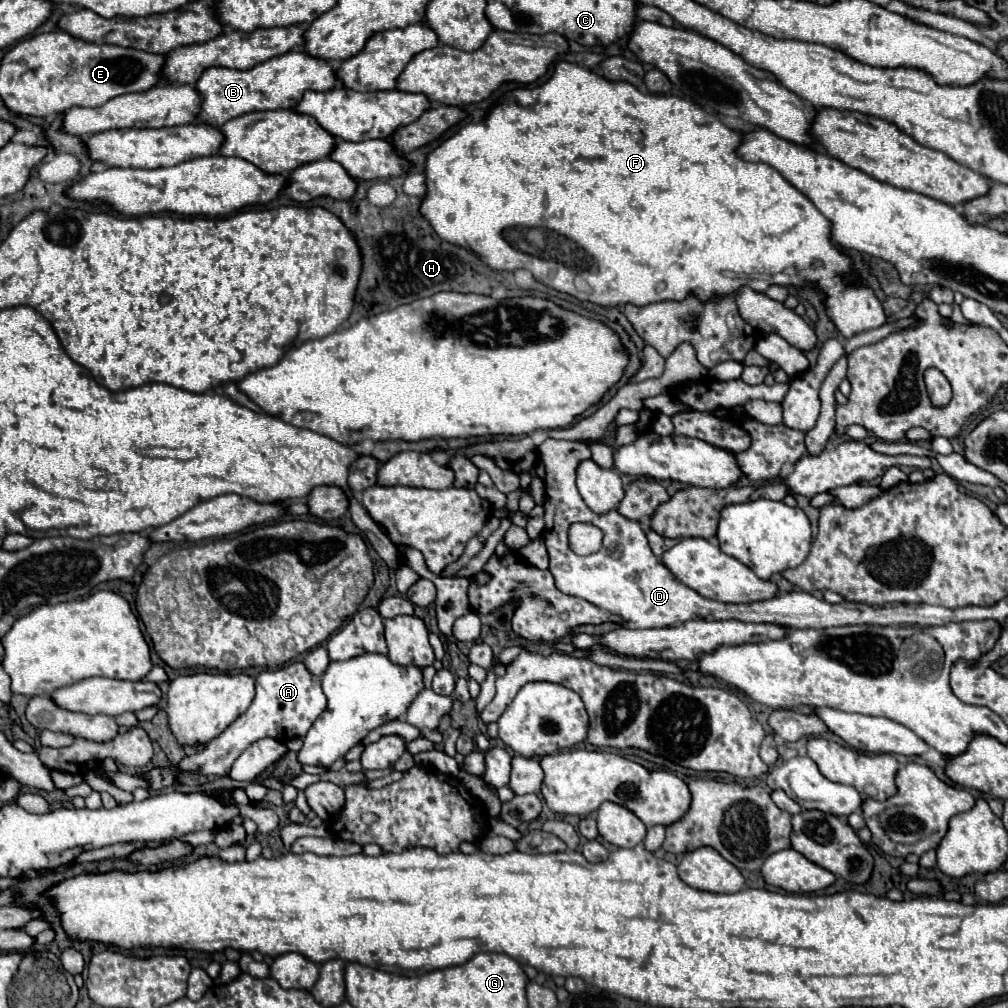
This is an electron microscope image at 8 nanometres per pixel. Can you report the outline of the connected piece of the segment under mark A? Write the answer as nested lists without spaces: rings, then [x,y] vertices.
[[[292,662],[278,670],[262,670],[256,676],[256,698],[250,708],[238,716],[218,738],[206,744],[202,752],[190,752],[180,764],[180,770],[198,774],[226,776],[232,762],[256,740],[274,738],[288,742],[292,738],[304,738],[314,720],[326,710],[326,696],[320,688],[320,678],[312,676],[302,662]]]

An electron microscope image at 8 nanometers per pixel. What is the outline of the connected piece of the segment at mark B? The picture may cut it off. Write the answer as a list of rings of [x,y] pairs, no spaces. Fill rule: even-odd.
[[[292,50],[250,70],[230,70],[230,68],[208,68],[200,76],[196,90],[202,96],[200,120],[216,128],[224,126],[228,120],[254,110],[278,110],[294,108],[306,90],[332,90],[336,86],[336,70],[324,58],[308,56],[304,50]]]

